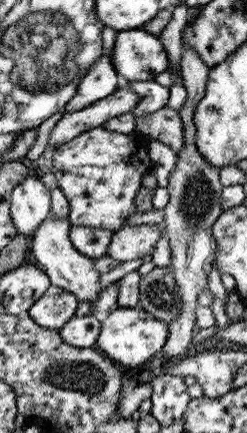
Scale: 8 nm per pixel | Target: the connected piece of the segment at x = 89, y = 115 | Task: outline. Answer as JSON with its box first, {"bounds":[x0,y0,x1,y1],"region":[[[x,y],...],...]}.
{"bounds":[47,82,137,150],"region":[[[121,82],[115,93],[82,110],[63,114],[48,136],[47,147],[50,145],[55,150],[80,133],[99,127],[103,122],[107,122],[106,120],[131,113],[131,107],[135,105],[137,97],[129,88],[125,88],[125,82]]]}

